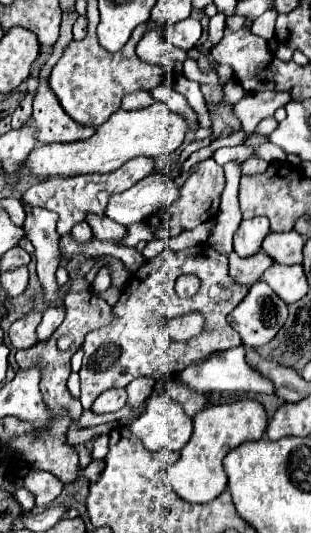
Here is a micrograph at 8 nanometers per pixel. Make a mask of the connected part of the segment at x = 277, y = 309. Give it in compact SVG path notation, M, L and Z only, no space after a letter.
M259 280L249 288L243 302L227 316L229 324L241 334L245 346L257 348L267 344L287 320L287 304Z

